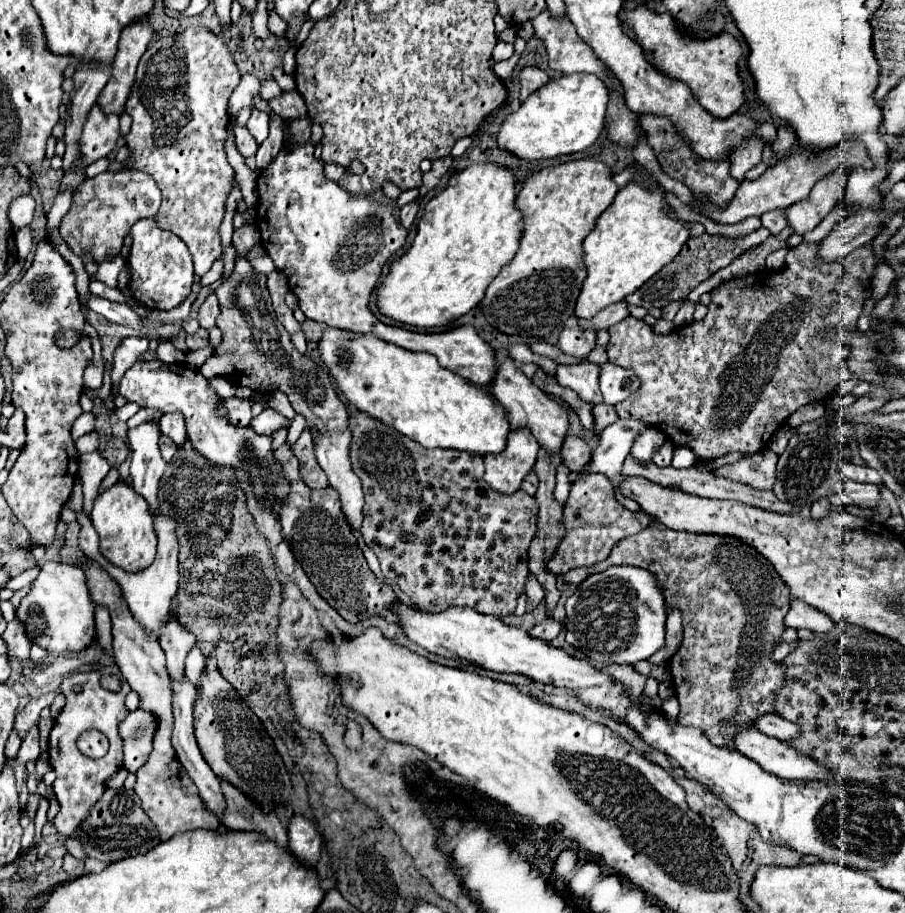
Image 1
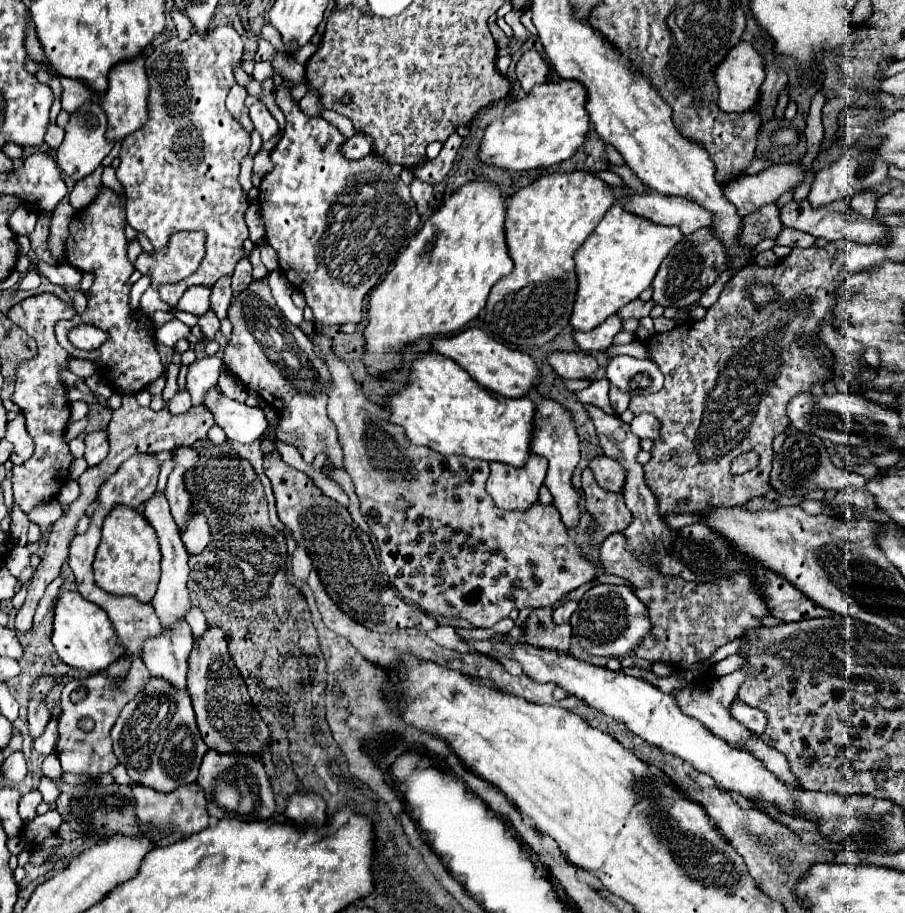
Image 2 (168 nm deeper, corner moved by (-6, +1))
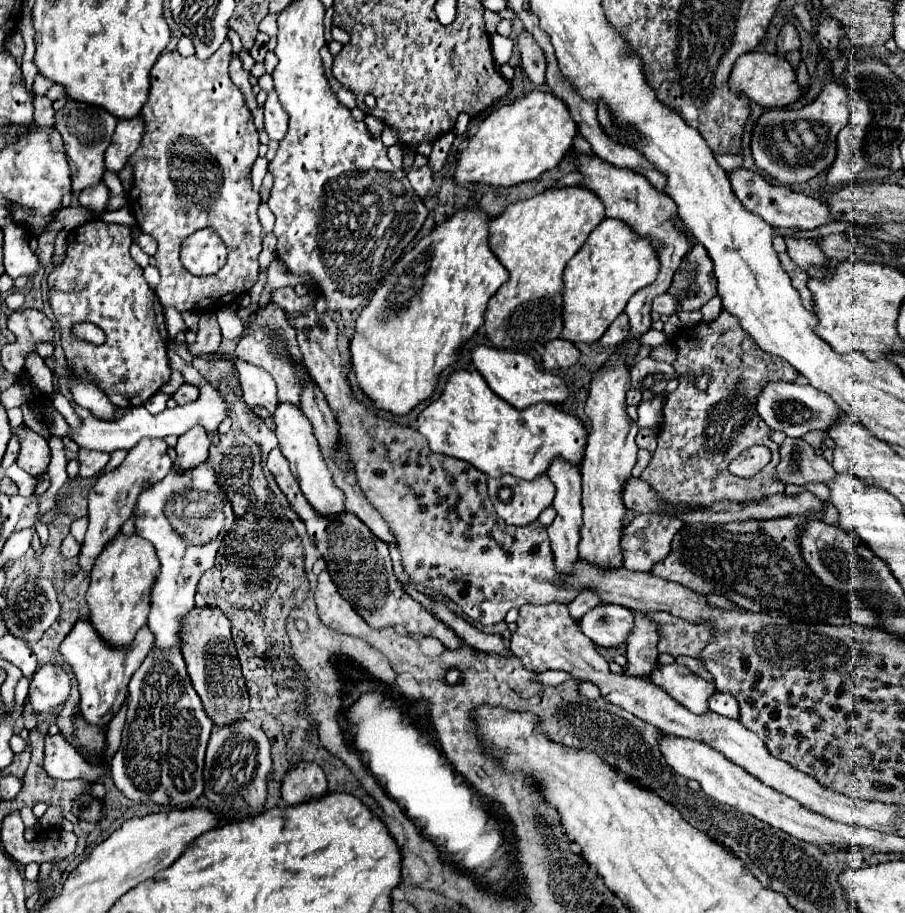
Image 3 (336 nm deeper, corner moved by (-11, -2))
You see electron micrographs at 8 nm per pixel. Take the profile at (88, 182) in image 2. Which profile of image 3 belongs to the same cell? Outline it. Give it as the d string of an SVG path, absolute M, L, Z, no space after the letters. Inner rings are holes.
M103 181L97 183L95 187L87 187L85 191L79 193L79 205L85 205L85 207L97 211L99 215L105 213L107 201L109 201L109 189Z

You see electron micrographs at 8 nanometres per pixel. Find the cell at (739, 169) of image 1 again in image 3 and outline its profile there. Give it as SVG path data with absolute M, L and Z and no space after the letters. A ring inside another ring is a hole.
M785 23L783 29L779 31L779 57L785 57L785 51L797 51L799 49L799 33L793 23Z

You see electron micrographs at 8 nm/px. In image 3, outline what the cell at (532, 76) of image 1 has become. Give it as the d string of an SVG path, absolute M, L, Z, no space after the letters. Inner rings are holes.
M521 31L517 37L519 53L521 53L521 65L525 69L525 75L531 79L533 85L545 83L545 55L543 49L535 43L533 35L529 31Z

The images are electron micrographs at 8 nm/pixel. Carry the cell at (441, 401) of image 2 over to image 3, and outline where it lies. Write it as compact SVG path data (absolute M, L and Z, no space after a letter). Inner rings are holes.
M461 369L449 375L443 395L421 411L419 433L427 437L429 447L435 453L443 453L467 461L487 477L515 475L519 479L535 479L547 473L551 461L557 457L561 457L571 465L579 465L583 461L585 445L587 445L585 425L575 415L569 415L551 403L537 403L527 409L515 409L513 405L509 405L489 389L489 385L485 383L485 379L477 369L471 371Z

